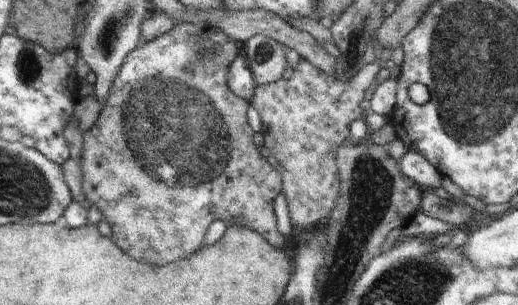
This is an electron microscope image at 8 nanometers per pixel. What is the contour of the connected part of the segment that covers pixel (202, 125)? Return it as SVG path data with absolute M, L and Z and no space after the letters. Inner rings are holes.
M190 23L174 25L166 34L153 41L139 44L126 55L124 64L113 80L108 98L104 102L105 110L99 114L97 121L87 132L84 132L82 157L79 160L83 172L81 184L84 196L102 212L102 220L108 222L112 230L110 238L118 246L122 246L122 250L126 250L126 254L130 254L132 258L158 266L158 264L178 262L190 254L196 254L198 250L202 250L204 234L214 220L222 220L226 228L232 225L251 228L258 231L272 246L284 250L284 237L276 227L274 216L274 199L283 191L282 175L258 153L260 143L258 136L246 118L246 110L250 104L243 98L237 97L227 83L230 63L238 54L236 41L220 29Z

